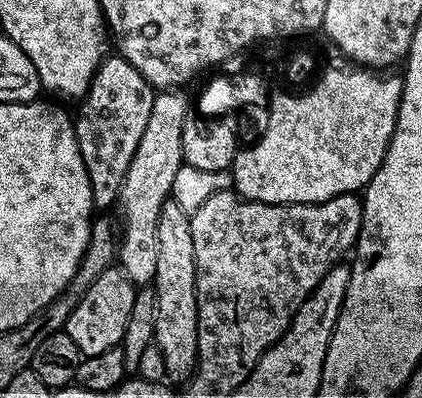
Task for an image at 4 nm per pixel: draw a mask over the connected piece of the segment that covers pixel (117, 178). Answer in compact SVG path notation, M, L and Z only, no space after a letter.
M120 55L106 56L97 73L93 77L91 87L80 98L81 105L75 109L75 135L79 143L79 151L83 155L85 170L91 183L93 203L98 210L105 211L109 204L116 202L121 195L123 179L127 175L127 167L131 167L131 159L135 159L135 147L139 147L139 139L143 139L143 130L147 128L147 118L151 115L151 103L155 96L153 86L131 67L131 63Z

